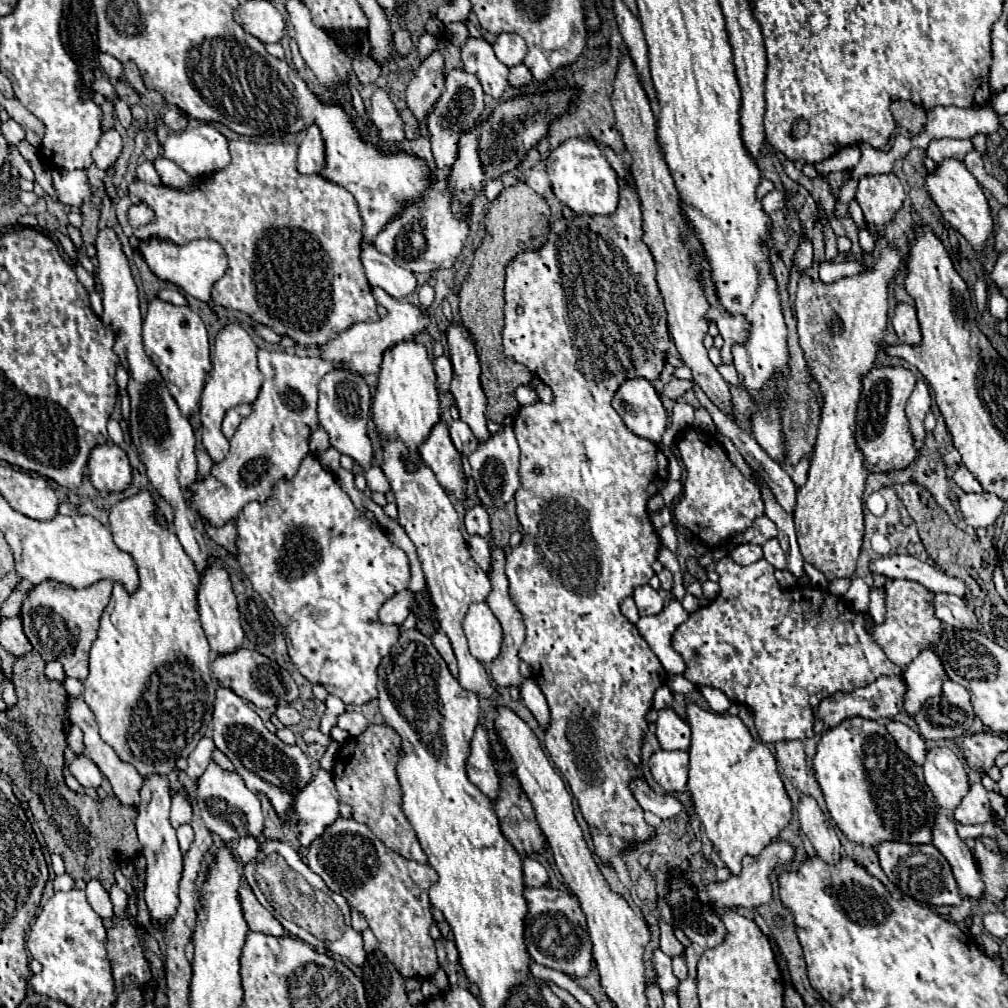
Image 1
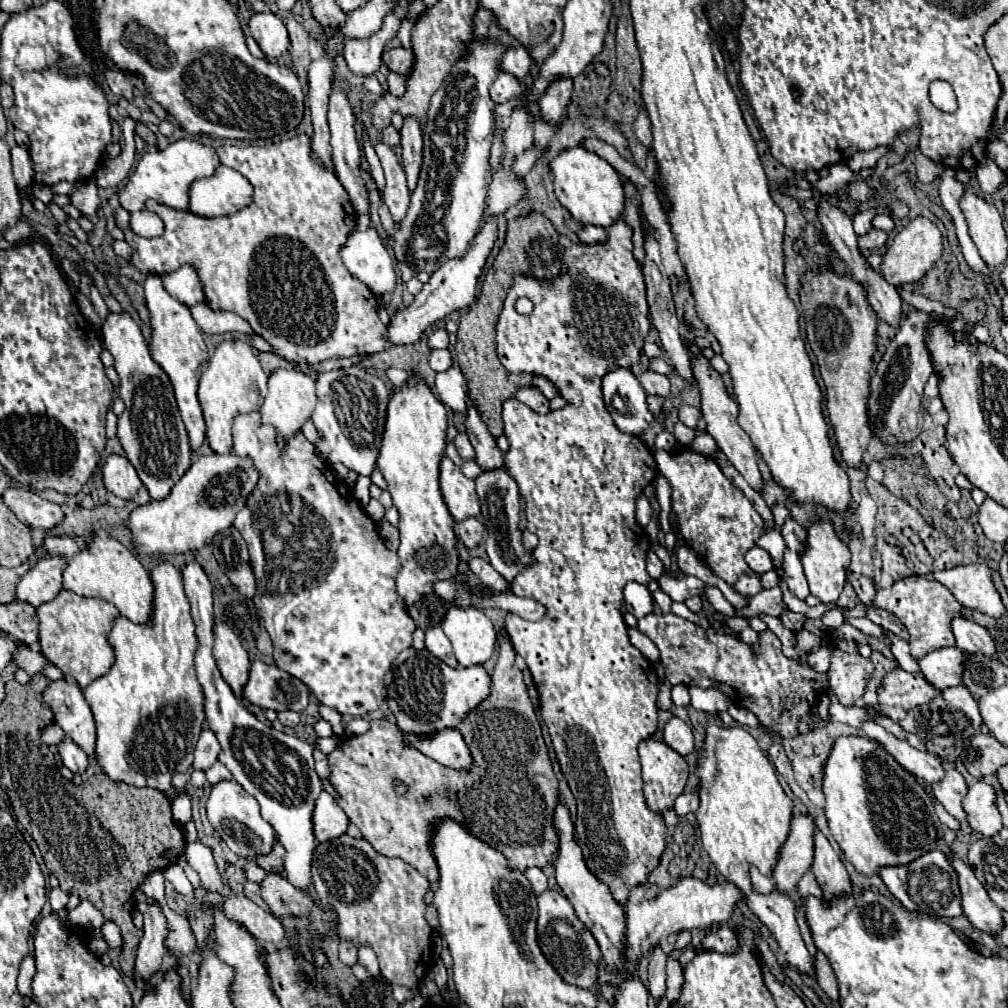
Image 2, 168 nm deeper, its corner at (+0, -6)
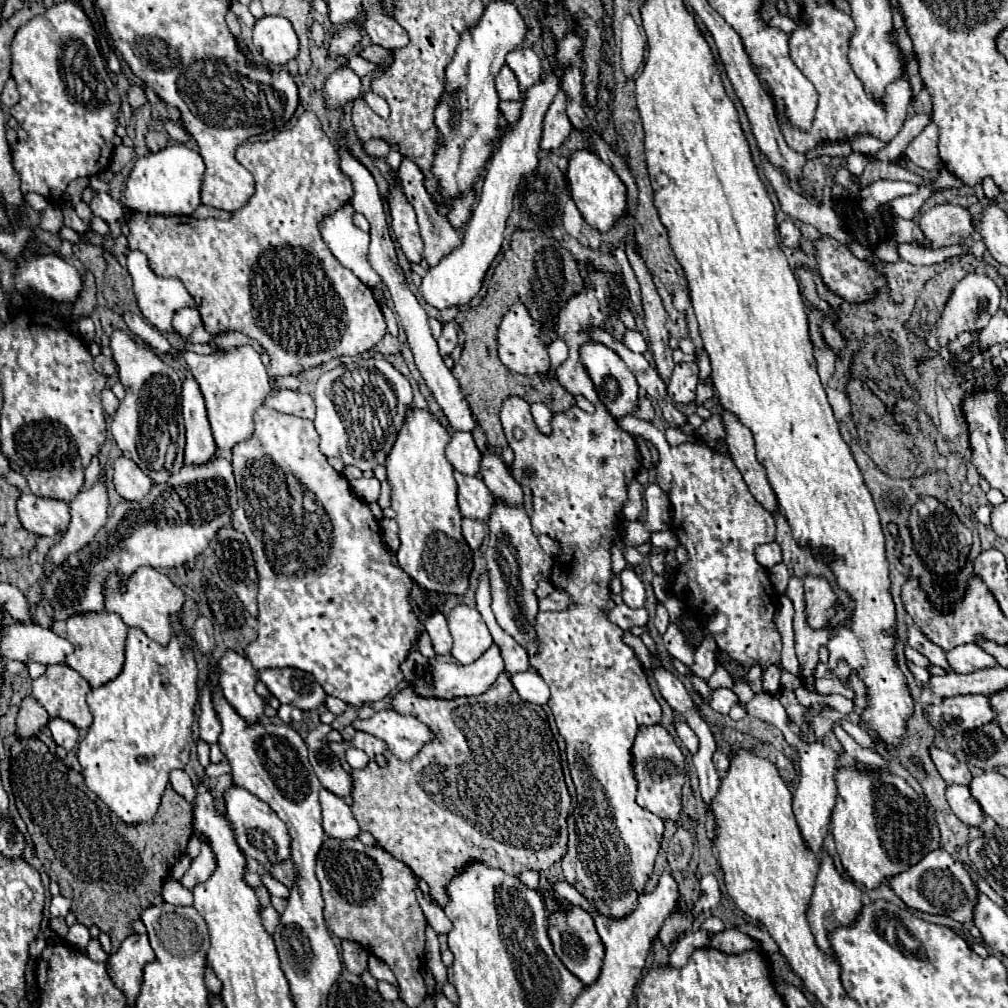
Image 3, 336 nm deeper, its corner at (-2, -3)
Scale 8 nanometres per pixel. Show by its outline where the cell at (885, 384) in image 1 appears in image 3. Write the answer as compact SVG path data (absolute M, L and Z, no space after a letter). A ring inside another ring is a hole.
M970 273L966 275L952 291L940 321L938 321L938 343L942 347L946 347L948 341L952 341L954 337L958 337L960 331L966 329L984 329L990 321L990 317L998 311L1000 305L1000 287L984 273Z

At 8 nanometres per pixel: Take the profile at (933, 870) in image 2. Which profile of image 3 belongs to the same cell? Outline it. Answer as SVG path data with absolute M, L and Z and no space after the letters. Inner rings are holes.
M936 849L928 853L920 863L890 879L890 887L894 893L910 907L930 915L946 915L958 923L972 923L974 907L978 903L978 889L972 883L964 865L946 853L944 849Z

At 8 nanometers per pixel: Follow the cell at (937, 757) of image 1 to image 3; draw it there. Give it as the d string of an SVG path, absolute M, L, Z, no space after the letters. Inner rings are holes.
M948 785L946 789L946 799L954 811L954 815L964 821L966 825L982 825L986 815L978 801L972 797L970 789L964 785Z

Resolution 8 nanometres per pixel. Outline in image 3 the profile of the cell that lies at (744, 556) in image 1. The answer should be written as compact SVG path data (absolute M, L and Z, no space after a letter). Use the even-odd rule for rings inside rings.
M776 541L758 545L758 549L756 549L756 559L758 559L758 563L760 563L762 567L772 569L776 563L782 561L782 549L780 549L780 545L778 545Z

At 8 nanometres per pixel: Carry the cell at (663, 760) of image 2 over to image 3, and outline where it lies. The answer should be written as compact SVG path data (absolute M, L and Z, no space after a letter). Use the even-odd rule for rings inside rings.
M662 725L640 727L632 745L632 767L634 777L638 781L638 797L636 803L660 819L678 821L680 819L680 799L684 785L684 755L676 745L674 737Z

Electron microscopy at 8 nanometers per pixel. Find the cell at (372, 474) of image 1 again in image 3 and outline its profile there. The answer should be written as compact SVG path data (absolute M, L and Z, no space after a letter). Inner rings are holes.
M366 477L354 479L354 481L350 481L350 487L352 487L352 491L354 491L362 501L366 501L366 503L378 501L380 481L378 481L376 477L372 477L372 479L366 479Z

